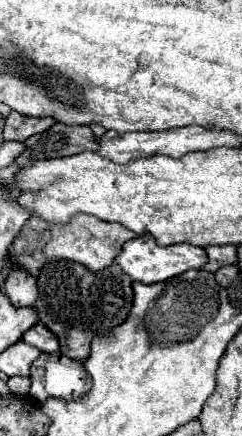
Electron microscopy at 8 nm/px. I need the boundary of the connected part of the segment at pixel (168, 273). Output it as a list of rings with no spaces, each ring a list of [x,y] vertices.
[[[144,233],[132,241],[126,241],[120,257],[116,257],[116,263],[122,267],[122,271],[126,271],[132,277],[132,281],[142,281],[148,285],[172,279],[176,275],[182,275],[184,271],[190,271],[190,269],[202,269],[206,265],[206,261],[208,261],[208,255],[202,247],[196,247],[190,243],[160,247],[160,245],[156,245],[156,241],[150,233]]]

